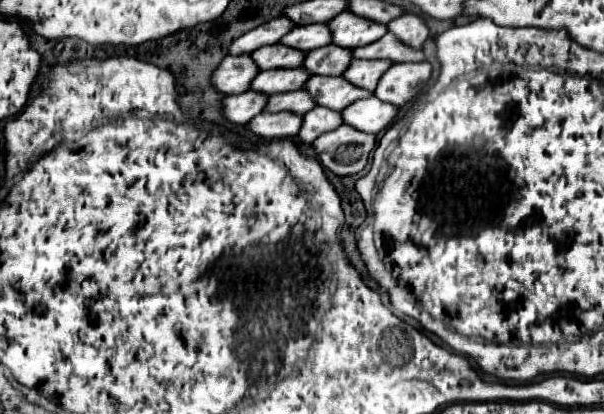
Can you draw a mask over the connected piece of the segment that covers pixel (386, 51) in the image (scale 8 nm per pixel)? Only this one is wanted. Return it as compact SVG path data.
M385 34L381 40L353 50L355 58L387 58L393 62L423 62L423 50L411 50L395 38L395 34Z

